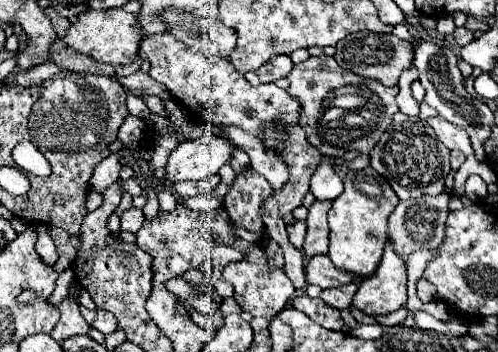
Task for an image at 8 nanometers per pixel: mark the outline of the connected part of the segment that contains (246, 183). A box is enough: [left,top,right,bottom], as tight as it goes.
[223,166,273,232]

